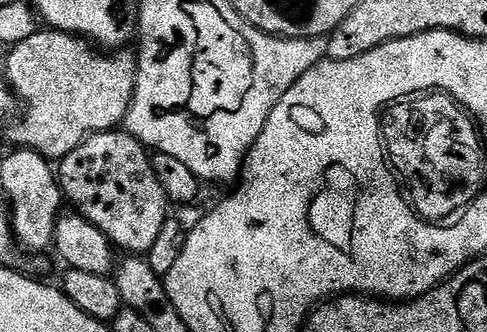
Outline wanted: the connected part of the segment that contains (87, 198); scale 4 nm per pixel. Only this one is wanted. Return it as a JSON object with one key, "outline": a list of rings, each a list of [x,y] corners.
{"outline":[[[113,130],[111,132],[96,132],[88,136],[70,154],[66,154],[58,164],[58,179],[60,190],[64,193],[65,201],[73,204],[75,215],[86,222],[98,226],[102,234],[117,249],[124,254],[146,254],[150,246],[158,238],[162,226],[170,218],[170,201],[166,190],[162,190],[162,182],[158,182],[158,174],[154,174],[152,156],[149,149],[134,138],[129,132]]]}

